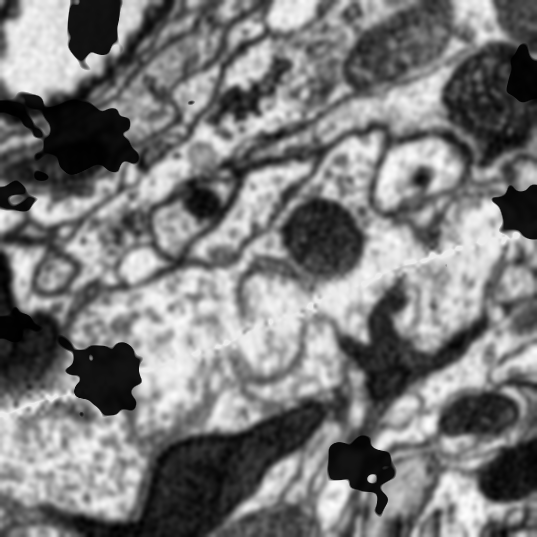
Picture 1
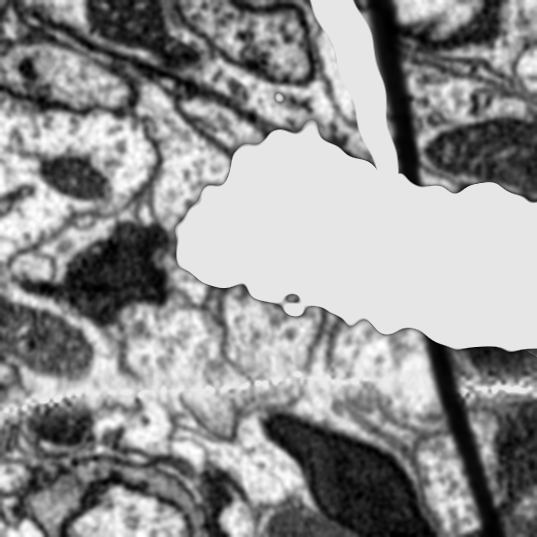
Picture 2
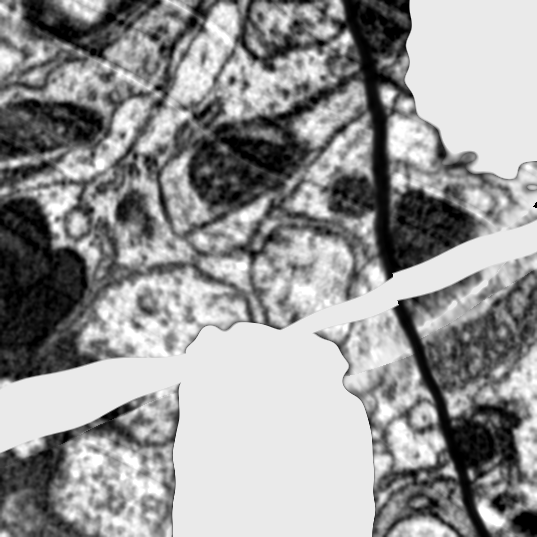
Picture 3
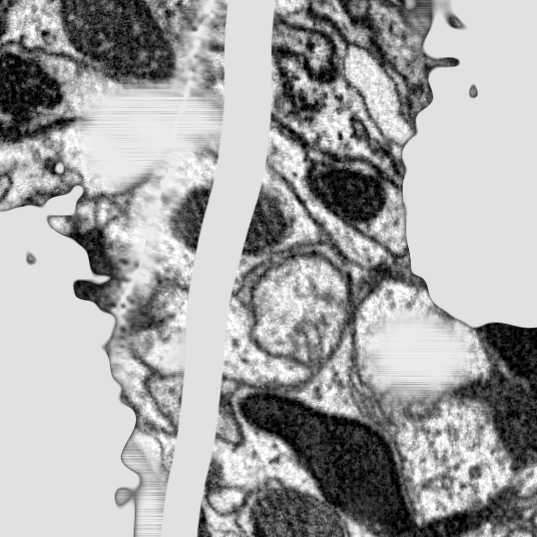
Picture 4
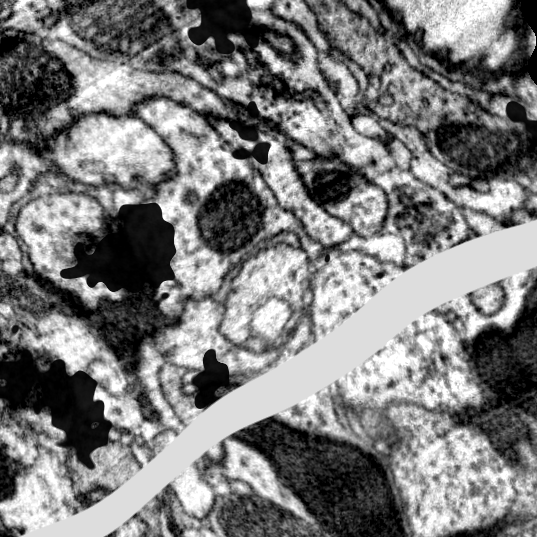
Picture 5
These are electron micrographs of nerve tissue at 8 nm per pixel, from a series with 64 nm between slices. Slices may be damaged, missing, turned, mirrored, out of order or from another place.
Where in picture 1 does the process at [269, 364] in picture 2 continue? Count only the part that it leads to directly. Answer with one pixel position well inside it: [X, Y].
[271, 293]

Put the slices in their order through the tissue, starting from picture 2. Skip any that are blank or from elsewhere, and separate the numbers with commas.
2, 3, 4, 5, 1

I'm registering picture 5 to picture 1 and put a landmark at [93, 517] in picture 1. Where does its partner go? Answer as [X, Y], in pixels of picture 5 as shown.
[448, 535]

